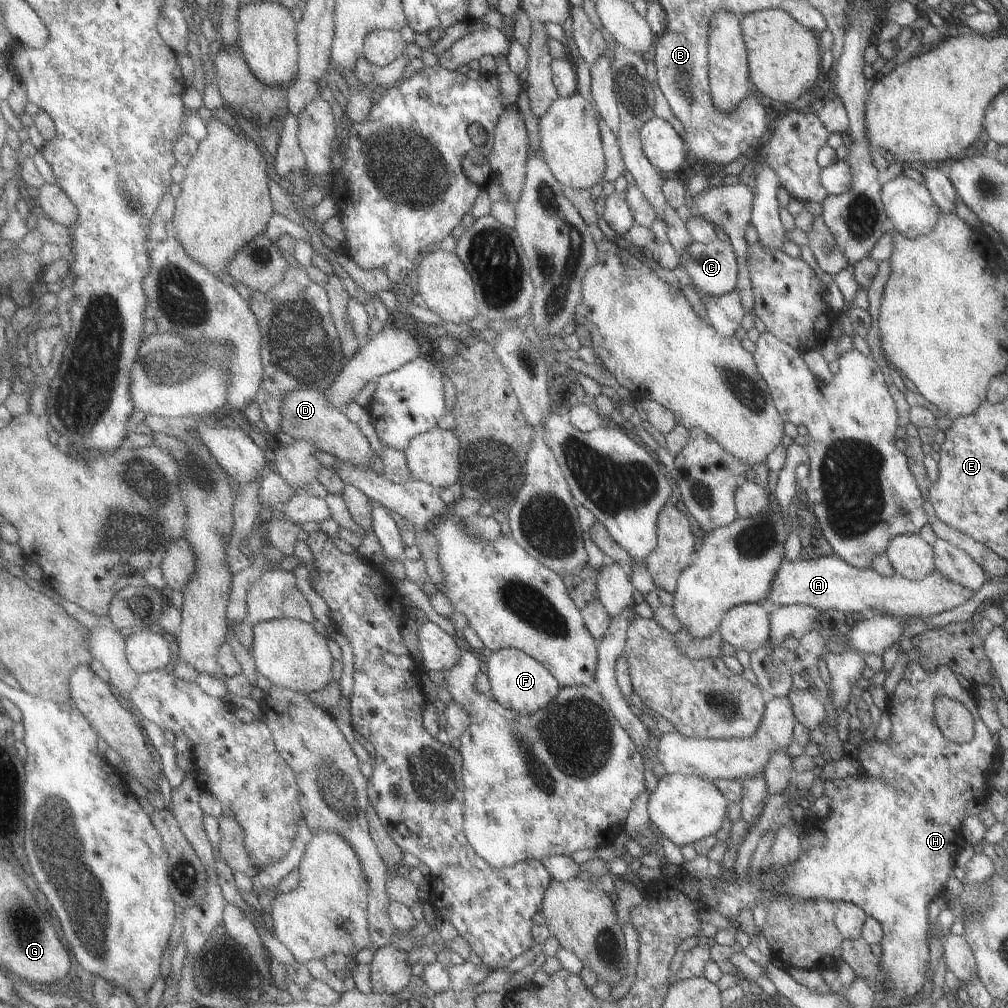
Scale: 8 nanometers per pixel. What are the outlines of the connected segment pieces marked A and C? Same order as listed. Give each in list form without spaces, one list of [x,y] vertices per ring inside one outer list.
[[[833,555],[821,556],[815,560],[784,558],[775,572],[775,578],[764,600],[777,607],[805,605],[819,609],[821,612],[829,608],[843,610],[843,612],[849,612],[847,619],[858,616],[863,608],[871,608],[871,611],[879,610],[901,619],[918,620],[960,606],[972,597],[971,590],[951,580],[945,580],[935,568],[921,580],[908,580],[897,574],[880,576],[869,566],[855,568],[849,562],[843,562],[841,558]]]
[[[718,238],[711,242],[693,241],[679,258],[679,265],[691,278],[699,294],[721,296],[735,289],[737,262],[731,246]]]

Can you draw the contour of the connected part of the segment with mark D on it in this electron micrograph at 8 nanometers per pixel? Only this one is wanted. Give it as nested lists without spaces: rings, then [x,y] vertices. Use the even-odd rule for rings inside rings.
[[[296,389],[288,393],[282,405],[284,426],[281,432],[290,440],[305,439],[315,444],[319,450],[346,462],[368,465],[373,458],[373,448],[354,420],[349,420],[343,409],[335,408],[327,402],[327,393],[315,389]]]

